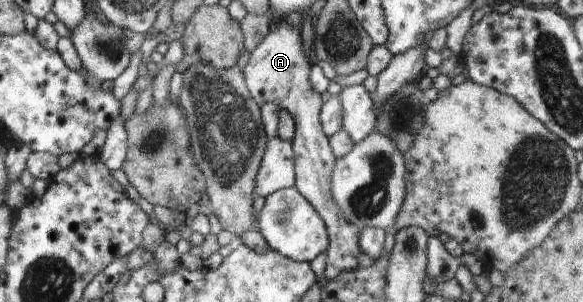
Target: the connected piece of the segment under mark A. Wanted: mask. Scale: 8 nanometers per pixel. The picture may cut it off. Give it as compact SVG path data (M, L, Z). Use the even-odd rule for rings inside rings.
M276 17L279 24L271 29L250 52L249 61L243 76L252 99L262 107L267 103L279 105L288 110L296 123L295 134L291 141L295 161L295 186L303 196L321 214L328 228L329 247L325 251L327 262L325 265L325 277L328 280L340 277L342 273L356 270L366 262L362 260L360 231L348 221L340 206L331 196L331 175L337 160L330 147L330 142L318 121L318 113L321 113L322 99L316 93L311 81L308 81L310 61L304 55L302 37L298 26L290 25L284 19Z

